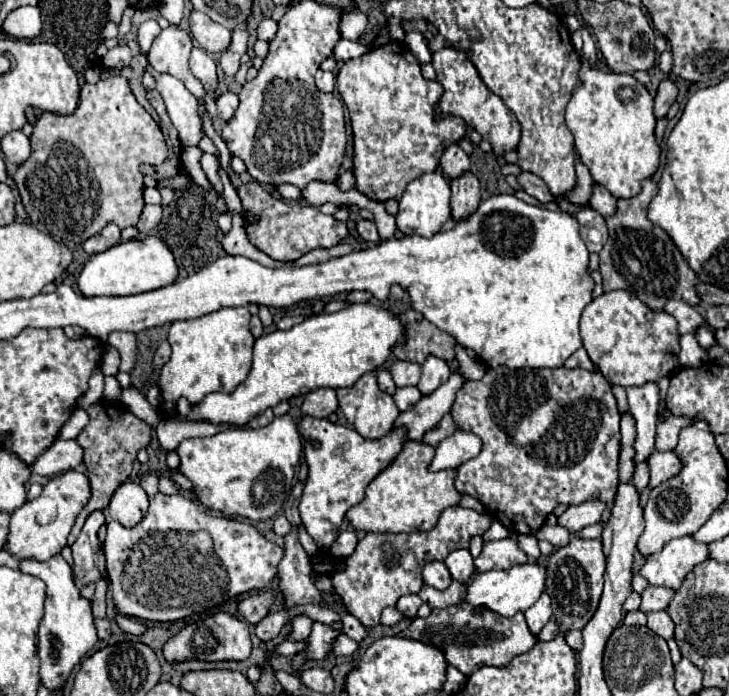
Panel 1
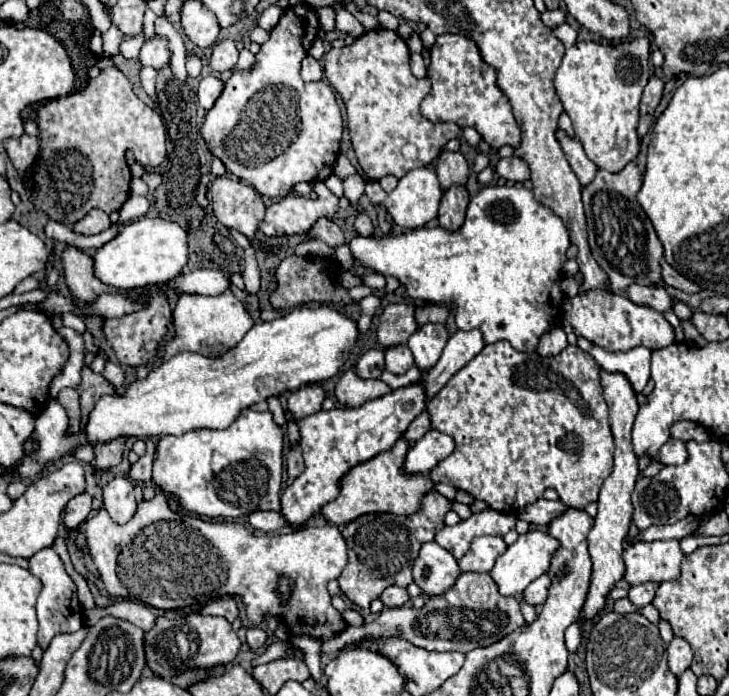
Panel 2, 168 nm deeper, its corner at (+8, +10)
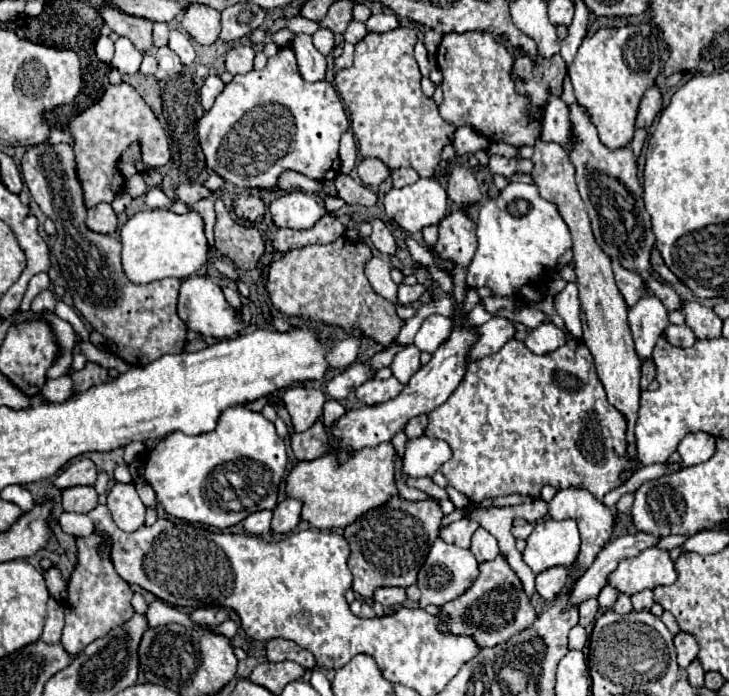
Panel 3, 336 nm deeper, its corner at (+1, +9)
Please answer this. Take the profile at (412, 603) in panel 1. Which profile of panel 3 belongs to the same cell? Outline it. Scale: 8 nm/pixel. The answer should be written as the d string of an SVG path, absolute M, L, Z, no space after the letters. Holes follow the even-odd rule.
M376 588L374 602L380 602L382 606L400 606L406 600L404 588Z

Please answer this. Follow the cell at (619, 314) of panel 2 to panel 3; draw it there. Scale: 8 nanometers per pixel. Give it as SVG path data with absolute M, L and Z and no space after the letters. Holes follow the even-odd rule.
M668 326L664 330L664 336L668 338L668 342L672 342L674 346L680 346L680 348L688 348L696 342L696 336L694 332L688 328L688 326Z

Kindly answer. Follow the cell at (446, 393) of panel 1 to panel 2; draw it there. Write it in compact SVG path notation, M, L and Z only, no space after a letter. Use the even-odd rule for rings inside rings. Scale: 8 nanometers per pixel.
M457 331L445 345L441 359L437 361L437 365L429 371L423 373L421 383L425 389L425 397L427 401L433 399L443 387L445 383L459 371L463 369L481 349L483 349L483 341L481 341L481 333L475 331Z

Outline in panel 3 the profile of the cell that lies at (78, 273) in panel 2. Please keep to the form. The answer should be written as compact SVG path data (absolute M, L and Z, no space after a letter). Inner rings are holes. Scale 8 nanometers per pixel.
M38 144L38 146L28 148L22 158L22 176L34 202L56 224L56 242L52 250L60 264L62 276L68 284L68 290L72 294L74 308L90 322L90 326L96 332L100 332L106 338L108 350L114 356L126 360L130 366L146 366L148 362L154 362L156 358L160 358L160 354L184 352L188 328L178 318L178 312L176 312L180 280L164 278L150 284L134 284L126 278L122 270L122 262L120 262L120 248L122 248L120 240L108 234L92 232L84 224L86 206L84 206L84 196L82 196L82 184L76 174L76 158L74 158L72 146L70 144Z

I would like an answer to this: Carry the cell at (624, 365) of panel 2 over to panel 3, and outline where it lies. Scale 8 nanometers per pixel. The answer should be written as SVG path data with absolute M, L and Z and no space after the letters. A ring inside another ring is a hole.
M644 294L632 308L628 308L628 324L640 360L648 360L658 336L668 326L668 310L656 296Z

